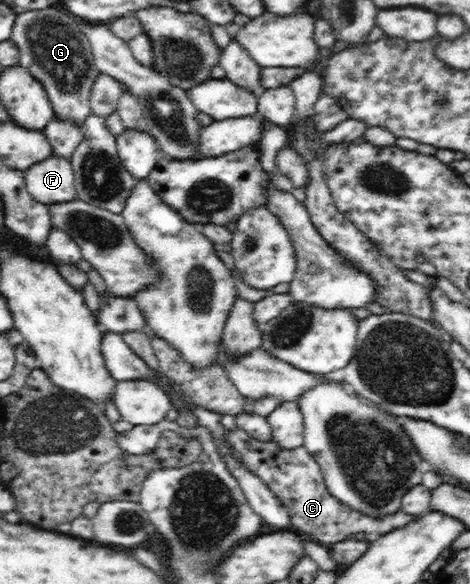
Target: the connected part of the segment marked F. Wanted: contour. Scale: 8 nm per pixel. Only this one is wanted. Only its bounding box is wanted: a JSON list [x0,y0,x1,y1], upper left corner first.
[24,155,76,203]

